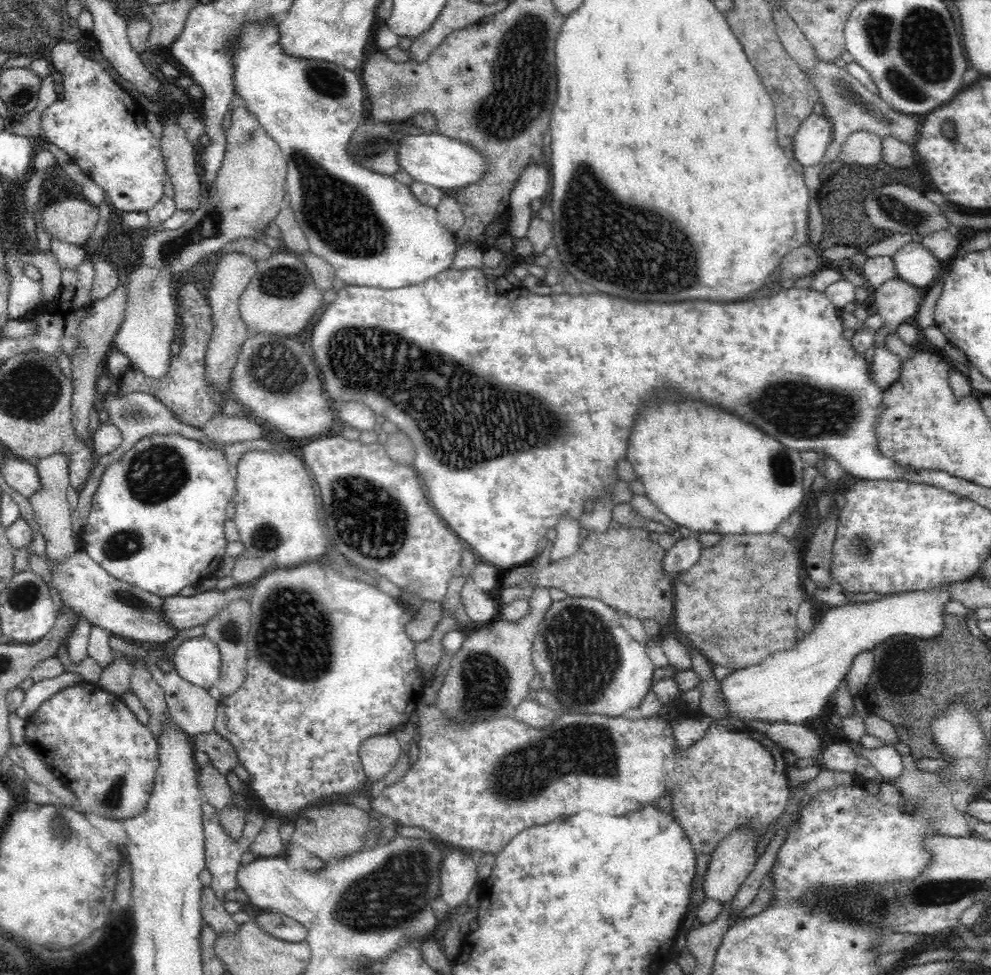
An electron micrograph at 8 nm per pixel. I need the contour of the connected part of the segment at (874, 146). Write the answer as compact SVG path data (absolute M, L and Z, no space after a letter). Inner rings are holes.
M853 131L832 164L872 166L882 161L883 139L870 131Z

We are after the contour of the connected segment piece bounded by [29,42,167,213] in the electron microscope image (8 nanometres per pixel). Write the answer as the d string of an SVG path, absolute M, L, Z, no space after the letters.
M60 42L52 49L50 60L43 56L35 58L29 65L29 71L43 81L50 72L49 65L62 76L64 98L58 98L41 114L42 139L46 138L60 150L64 150L76 162L76 166L92 178L94 184L105 190L117 210L124 213L148 212L152 206L156 206L156 202L164 198L164 179L167 172L161 144L145 126L145 112L100 64L80 53L77 43Z

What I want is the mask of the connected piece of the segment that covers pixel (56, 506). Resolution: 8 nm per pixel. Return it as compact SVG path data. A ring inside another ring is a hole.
M63 451L50 454L46 458L42 458L36 465L38 480L40 480L40 488L36 493L30 495L32 498L33 509L37 511L37 517L41 523L41 543L43 548L48 550L50 557L61 559L64 555L74 551L76 543L72 539L72 523L70 522L70 505L67 499L69 474L67 454Z

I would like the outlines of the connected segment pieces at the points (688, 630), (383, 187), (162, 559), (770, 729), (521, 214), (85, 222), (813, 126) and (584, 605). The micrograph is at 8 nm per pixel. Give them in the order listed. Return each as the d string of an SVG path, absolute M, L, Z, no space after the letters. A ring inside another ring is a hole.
M778 532L774 534L726 534L713 547L702 548L698 562L694 566L688 568L686 572L678 578L673 579L673 618L677 629L687 636L687 640L704 655L704 658L713 666L724 666L724 668L732 668L732 670L740 670L746 666L754 666L755 663L762 662L770 654L775 651L783 650L791 647L798 638L798 623L796 623L796 612L800 608L800 604L804 602L804 590L802 590L802 582L800 582L800 570L802 566L802 558L800 558L800 550L790 542L790 539L782 536Z
M246 24L242 30L242 42L236 48L236 58L234 58L234 72L231 74L231 82L235 86L236 95L240 94L248 110L254 114L258 122L264 127L264 130L277 142L282 154L285 155L285 161L288 166L285 178L287 204L292 208L296 222L302 229L306 237L309 252L326 259L333 268L335 278L341 280L346 285L385 287L386 290L393 290L395 287L414 286L415 283L424 282L429 278L434 278L443 270L448 270L454 262L454 254L457 248L454 242L454 234L446 230L437 219L436 209L432 206L426 206L421 203L408 185L396 181L393 176L378 174L368 170L354 161L350 160L346 153L346 144L354 130L364 122L364 88L359 73L348 70L344 66L338 66L337 63L326 62L325 59L310 59L298 57L298 55L288 55L282 47L280 39L280 26L276 28L274 24Z
M156 432L135 444L102 474L87 525L80 530L82 548L116 579L162 598L177 595L182 588L212 575L225 555L227 504L236 493L232 469L222 450L211 450L180 435Z
M754 720L749 722L748 726L758 731L764 738L776 743L784 751L790 751L796 758L810 758L811 756L820 759L822 752L820 738L812 729L803 724L786 724L785 722L763 722L763 720Z
M530 163L510 192L508 228L506 232L516 239L527 236L531 218L530 202L542 198L548 190L548 170L544 165Z
M62 200L42 212L42 228L46 236L83 246L97 224L98 206L82 200Z
M808 114L806 119L803 119L795 128L791 138L794 158L802 166L818 164L832 142L832 135L832 125L824 114Z
M567 596L553 601L540 621L532 646L532 660L542 677L543 686L571 712L618 717L630 708L638 708L652 688L654 665L641 643L622 626L618 613L596 598Z

